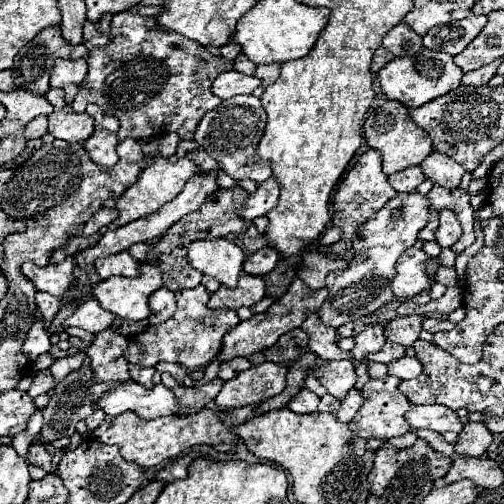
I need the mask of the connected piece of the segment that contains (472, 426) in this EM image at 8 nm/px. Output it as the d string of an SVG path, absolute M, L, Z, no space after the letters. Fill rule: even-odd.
M467 423L463 431L459 433L459 441L455 443L455 451L459 455L471 455L471 457L481 457L487 447L491 445L493 435L485 427L485 423Z

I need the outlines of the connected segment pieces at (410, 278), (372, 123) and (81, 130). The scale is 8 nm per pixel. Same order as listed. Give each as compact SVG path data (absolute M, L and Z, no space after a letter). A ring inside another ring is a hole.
M411 247L407 249L399 261L397 261L397 275L391 281L391 291L395 297L407 297L407 295L417 295L423 289L431 289L431 281L425 275L425 265L427 265L429 255L425 255L421 249Z
M385 101L381 107L373 109L363 125L367 145L381 151L383 155L383 173L391 175L411 165L421 165L421 161L431 153L433 143L431 137L413 123L409 117L409 109L399 101Z
M51 89L47 93L49 103L55 107L49 115L49 133L63 141L85 141L93 133L93 117L87 113L75 113L69 103L65 103L65 93L61 89Z

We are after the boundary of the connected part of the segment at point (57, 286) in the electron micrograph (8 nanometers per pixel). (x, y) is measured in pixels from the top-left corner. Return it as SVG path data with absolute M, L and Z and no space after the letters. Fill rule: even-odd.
M67 257L59 265L49 263L45 267L39 267L35 263L23 263L21 271L35 283L35 289L47 291L55 297L63 297L63 293L67 293L77 283L75 267L77 267L75 257Z

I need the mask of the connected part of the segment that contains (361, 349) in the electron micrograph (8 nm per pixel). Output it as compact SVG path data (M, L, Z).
M373 325L373 327L367 327L363 333L359 333L355 337L355 347L351 351L353 359L359 363L355 365L355 373L357 373L357 383L355 383L355 389L361 389L365 385L365 381L369 379L369 373L367 373L367 357L369 353L377 353L385 343L385 337L383 337L383 325Z

